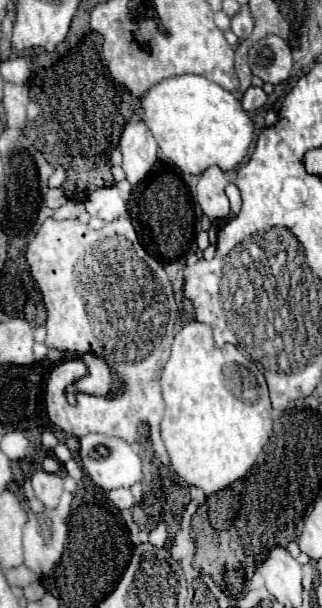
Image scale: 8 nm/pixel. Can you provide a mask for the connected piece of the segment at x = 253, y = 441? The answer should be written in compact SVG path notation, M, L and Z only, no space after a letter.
M191 321L175 335L171 357L161 375L161 391L165 399L161 439L167 447L173 471L187 485L203 489L205 495L213 495L241 479L255 465L273 431L267 383L257 365L245 359L235 347L217 349L207 325Z

